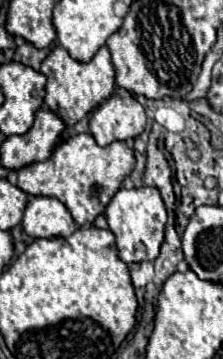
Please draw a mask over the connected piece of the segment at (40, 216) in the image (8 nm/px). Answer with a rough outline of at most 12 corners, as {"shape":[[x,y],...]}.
{"shape":[[36,196],[22,226],[32,238],[68,238],[78,230],[60,200]]}

